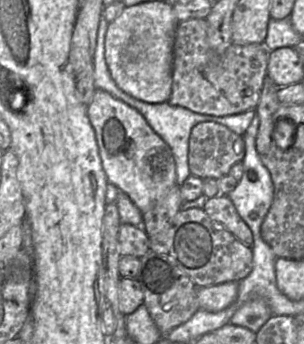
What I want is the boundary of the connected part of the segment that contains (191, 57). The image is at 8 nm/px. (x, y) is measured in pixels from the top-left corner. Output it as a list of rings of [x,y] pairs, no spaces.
[[[191,18],[179,22],[173,49],[172,92],[168,103],[217,117],[256,109],[271,51],[264,43],[231,43],[223,54],[218,54],[208,43],[207,27],[205,19]]]

